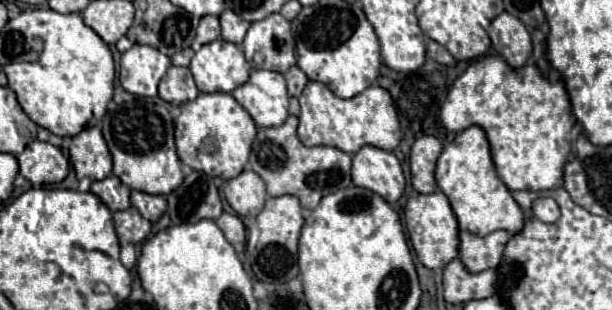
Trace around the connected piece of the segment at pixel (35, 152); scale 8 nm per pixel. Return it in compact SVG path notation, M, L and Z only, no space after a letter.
M37 139L17 155L17 161L21 165L21 175L33 185L57 185L69 173L69 161L61 149Z

